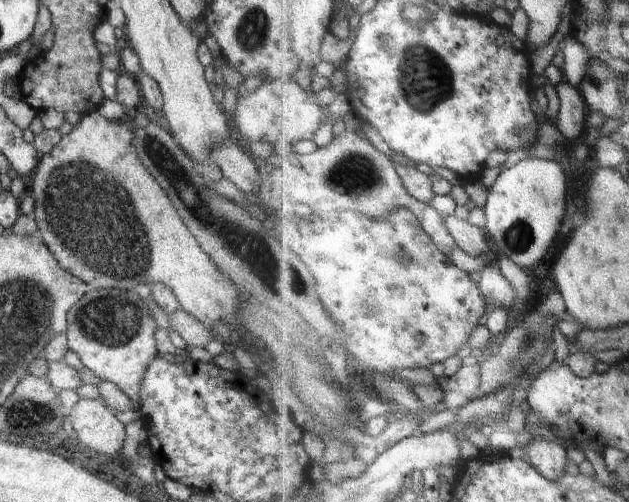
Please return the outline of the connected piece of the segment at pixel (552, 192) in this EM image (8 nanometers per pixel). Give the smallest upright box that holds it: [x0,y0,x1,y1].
[485,158,568,269]

